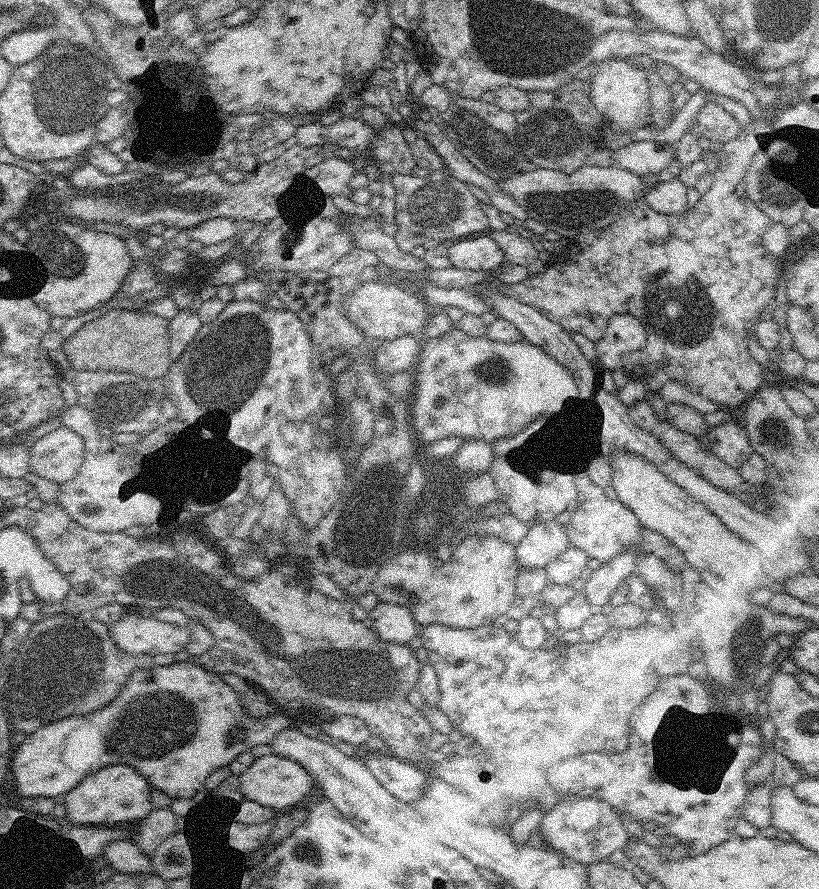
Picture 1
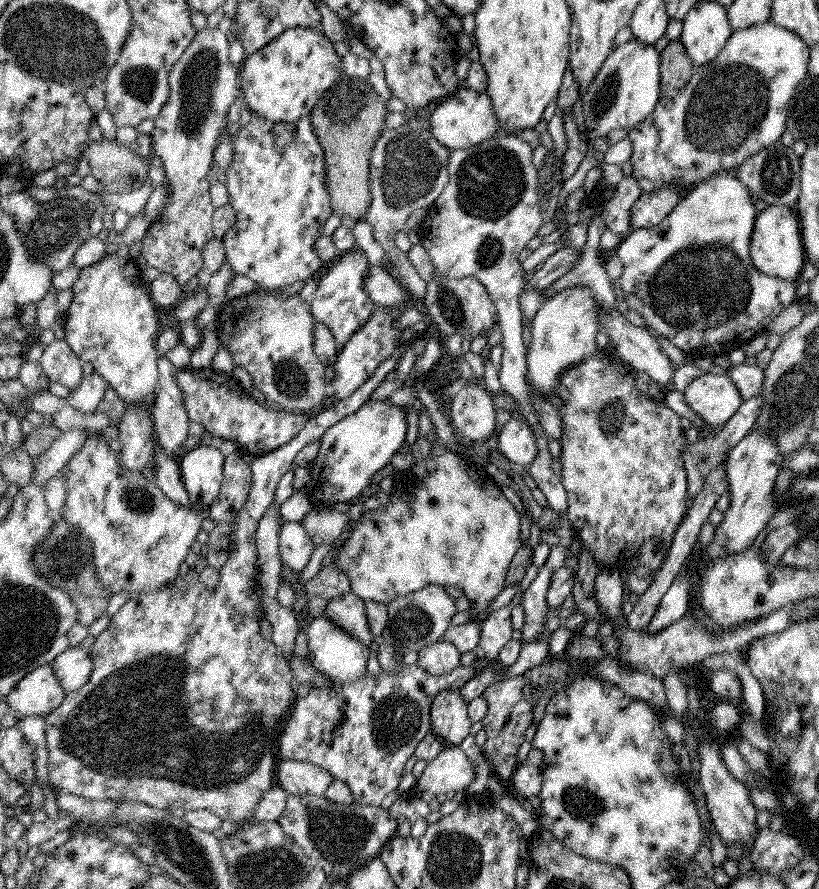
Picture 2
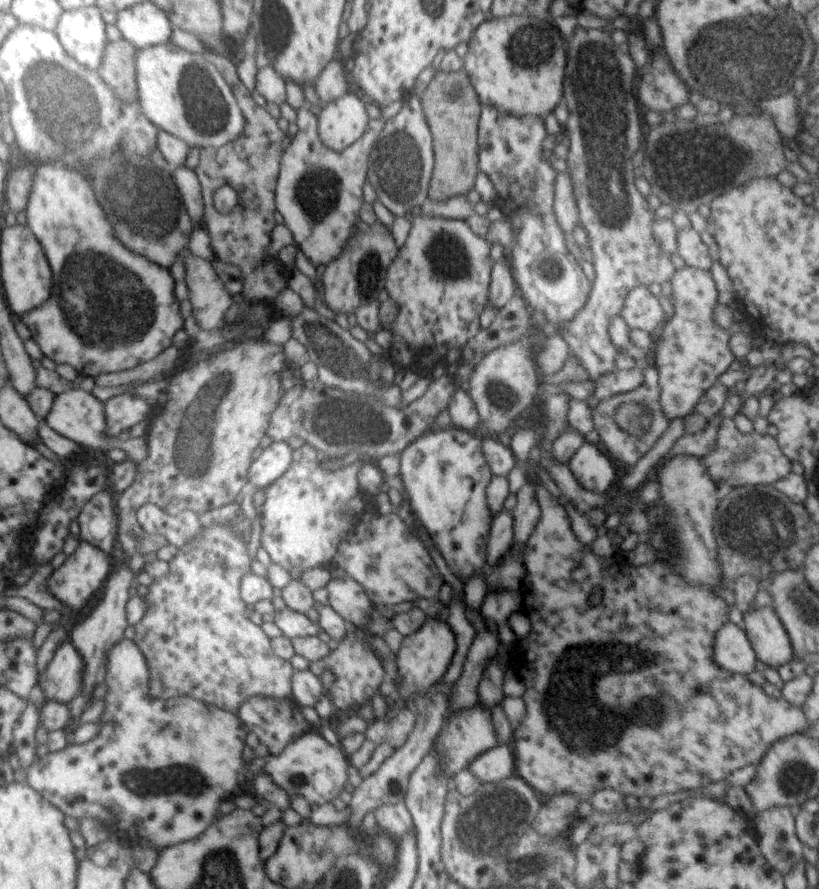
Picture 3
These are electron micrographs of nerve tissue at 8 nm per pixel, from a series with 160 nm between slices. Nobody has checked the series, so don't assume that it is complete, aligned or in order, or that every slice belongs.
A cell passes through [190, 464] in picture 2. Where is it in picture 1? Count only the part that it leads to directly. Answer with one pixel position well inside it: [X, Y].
[482, 252]

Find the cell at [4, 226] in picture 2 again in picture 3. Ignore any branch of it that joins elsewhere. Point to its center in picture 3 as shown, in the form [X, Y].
[804, 285]

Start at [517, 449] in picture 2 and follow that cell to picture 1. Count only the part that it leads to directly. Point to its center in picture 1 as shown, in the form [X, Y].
[394, 622]

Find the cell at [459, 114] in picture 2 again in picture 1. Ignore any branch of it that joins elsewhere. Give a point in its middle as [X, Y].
[58, 454]

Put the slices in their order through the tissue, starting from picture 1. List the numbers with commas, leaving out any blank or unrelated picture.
1, 3, 2

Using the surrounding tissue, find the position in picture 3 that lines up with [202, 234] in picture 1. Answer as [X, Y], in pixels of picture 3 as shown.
[561, 193]

